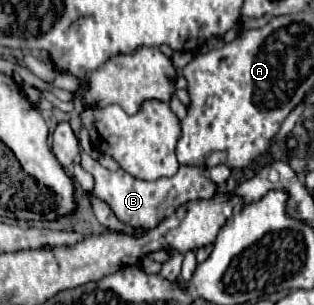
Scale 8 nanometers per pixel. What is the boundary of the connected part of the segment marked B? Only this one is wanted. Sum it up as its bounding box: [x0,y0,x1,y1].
[81,152,217,228]

